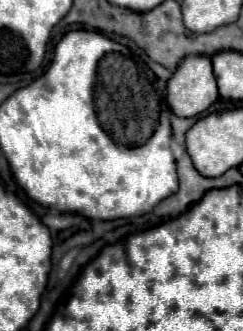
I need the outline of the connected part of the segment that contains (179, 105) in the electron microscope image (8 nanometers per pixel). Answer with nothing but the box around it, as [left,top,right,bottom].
[167,56,219,118]

